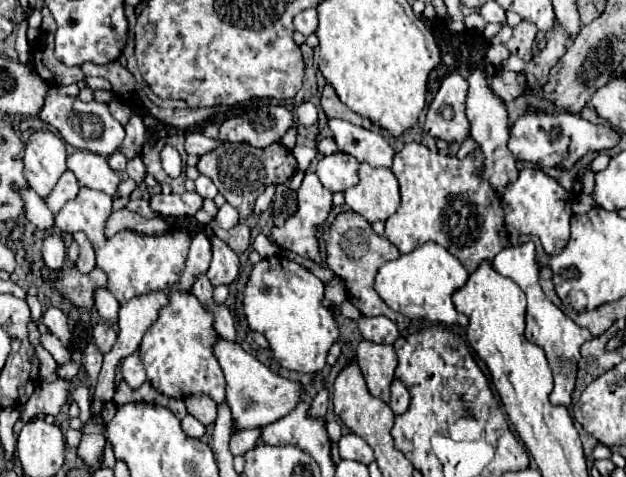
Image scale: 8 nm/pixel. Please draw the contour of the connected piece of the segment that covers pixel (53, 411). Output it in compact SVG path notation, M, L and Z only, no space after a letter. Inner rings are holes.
M56 379L52 383L42 381L36 391L32 393L32 397L28 399L28 403L22 405L22 415L20 419L24 423L32 421L34 417L42 417L42 415L58 415L62 405L66 403L66 399L72 393L72 385L66 379Z

